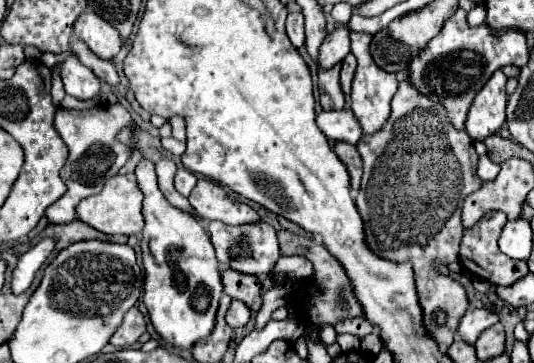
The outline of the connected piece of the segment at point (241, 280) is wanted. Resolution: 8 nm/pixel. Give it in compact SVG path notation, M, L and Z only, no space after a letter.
M226 268L222 270L222 286L224 294L228 294L234 300L242 300L252 312L260 310L260 284L256 276Z

